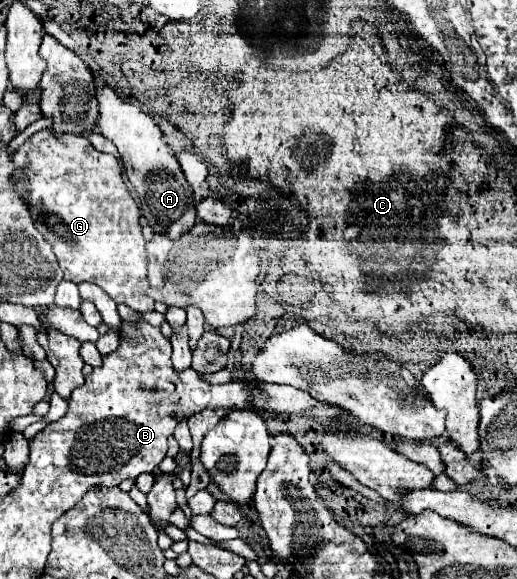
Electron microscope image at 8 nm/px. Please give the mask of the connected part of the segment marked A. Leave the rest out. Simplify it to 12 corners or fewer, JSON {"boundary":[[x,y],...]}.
{"boundary":[[111,87],[99,133],[119,149],[143,217],[177,241],[197,223],[161,129]]}

